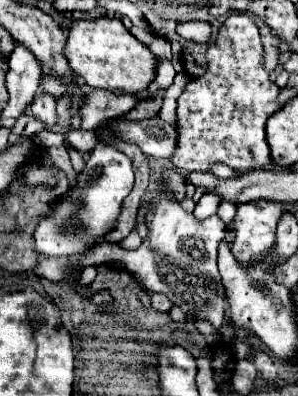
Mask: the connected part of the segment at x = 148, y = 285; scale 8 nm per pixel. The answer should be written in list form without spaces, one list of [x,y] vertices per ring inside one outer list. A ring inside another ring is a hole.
[[[175,199],[151,201],[149,207],[153,207],[149,215],[145,213],[149,231],[139,249],[115,253],[109,251],[109,243],[99,241],[91,247],[91,251],[83,251],[71,257],[41,257],[33,275],[41,275],[53,283],[59,283],[67,281],[67,277],[77,277],[89,265],[121,263],[149,293],[167,295],[177,307],[183,309],[185,315],[197,315],[197,319],[205,319],[215,329],[219,329],[225,317],[225,289],[217,269],[217,249],[225,235],[225,223],[219,217],[197,221],[193,213],[187,213]]]

